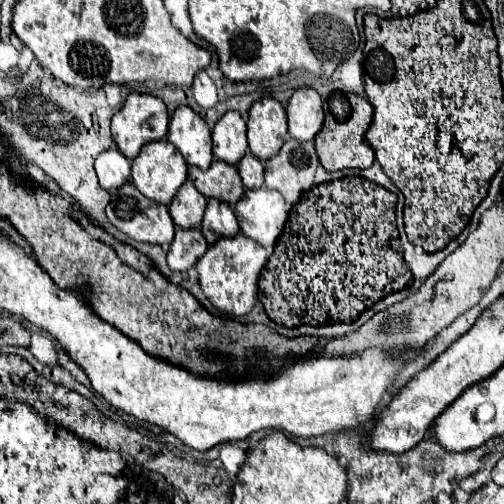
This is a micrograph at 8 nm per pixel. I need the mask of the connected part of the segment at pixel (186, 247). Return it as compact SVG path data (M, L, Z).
M176 228L176 236L168 250L168 266L178 272L190 270L200 256L208 250L208 244L198 228Z

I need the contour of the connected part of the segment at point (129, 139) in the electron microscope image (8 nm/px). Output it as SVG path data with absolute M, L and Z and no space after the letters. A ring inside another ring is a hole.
M128 94L124 106L112 118L112 138L128 160L136 158L136 152L140 152L148 140L166 138L166 132L166 104L150 94Z

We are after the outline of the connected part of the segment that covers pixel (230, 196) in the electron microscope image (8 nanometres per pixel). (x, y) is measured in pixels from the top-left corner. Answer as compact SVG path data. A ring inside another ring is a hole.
M216 160L208 170L190 166L188 178L206 198L224 200L230 206L234 206L236 200L240 200L240 196L244 194L244 186L242 186L238 168L232 164L224 164L220 160Z

